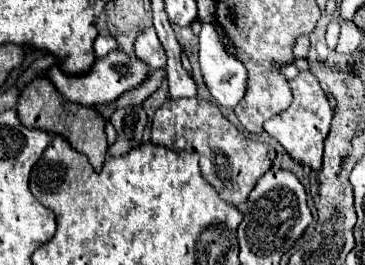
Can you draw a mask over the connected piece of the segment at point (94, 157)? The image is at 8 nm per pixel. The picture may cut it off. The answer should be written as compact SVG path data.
M36 76L32 82L26 84L26 88L20 92L18 98L18 116L24 126L28 128L42 128L46 132L62 134L68 138L68 142L82 154L88 156L92 168L100 172L106 152L108 152L108 142L106 142L106 122L100 116L100 112L92 106L80 106L76 102L70 102L68 98L60 96L58 88L46 78L46 76Z

